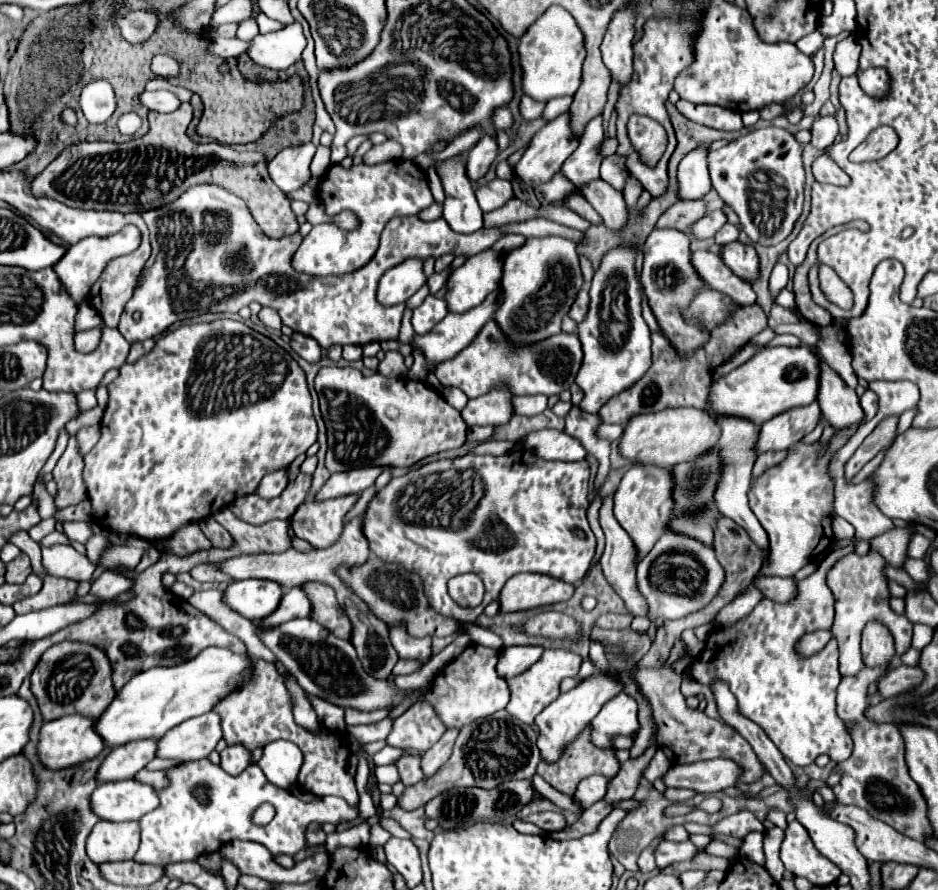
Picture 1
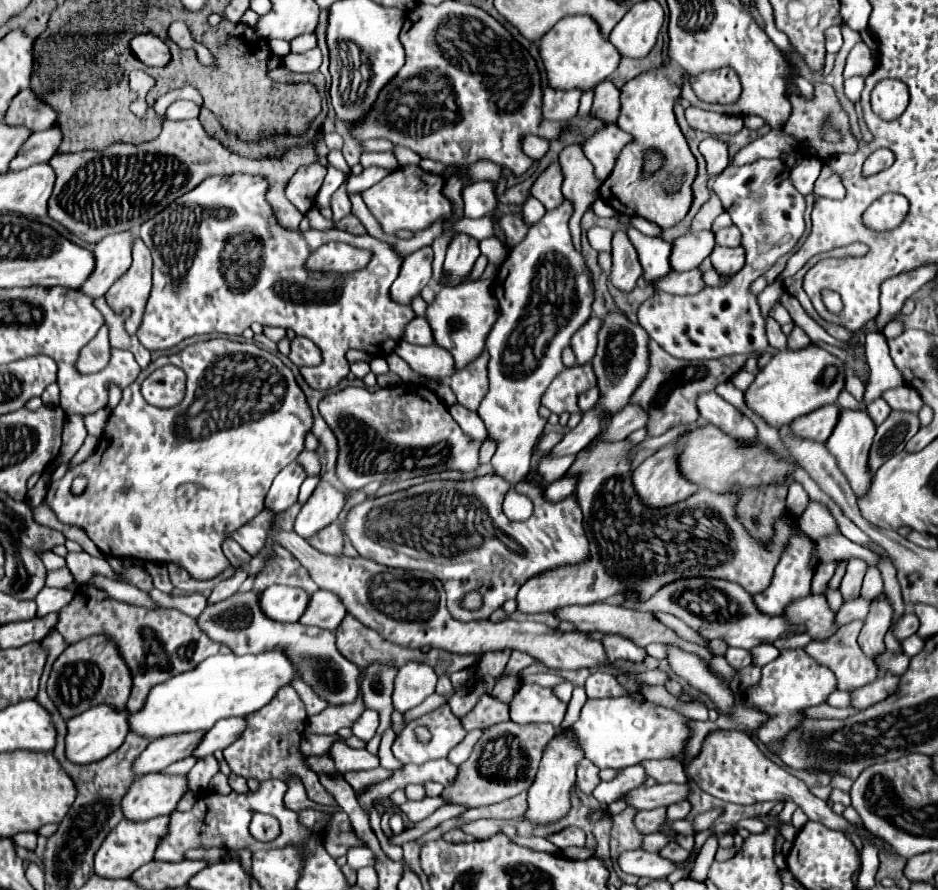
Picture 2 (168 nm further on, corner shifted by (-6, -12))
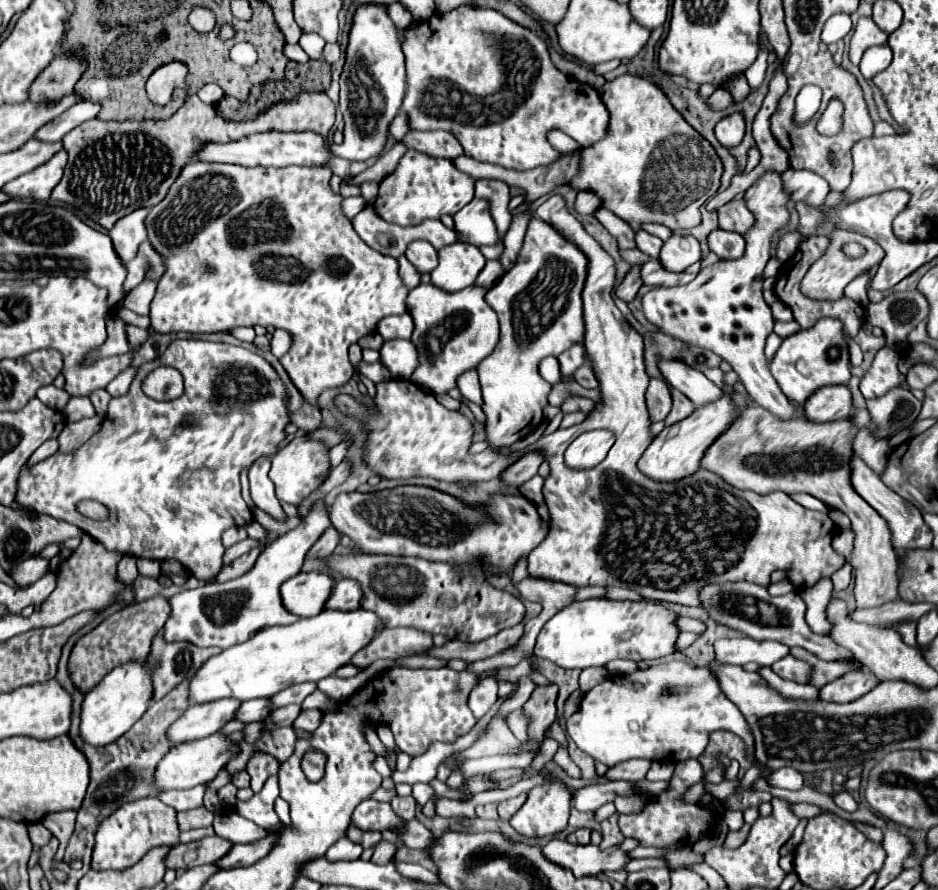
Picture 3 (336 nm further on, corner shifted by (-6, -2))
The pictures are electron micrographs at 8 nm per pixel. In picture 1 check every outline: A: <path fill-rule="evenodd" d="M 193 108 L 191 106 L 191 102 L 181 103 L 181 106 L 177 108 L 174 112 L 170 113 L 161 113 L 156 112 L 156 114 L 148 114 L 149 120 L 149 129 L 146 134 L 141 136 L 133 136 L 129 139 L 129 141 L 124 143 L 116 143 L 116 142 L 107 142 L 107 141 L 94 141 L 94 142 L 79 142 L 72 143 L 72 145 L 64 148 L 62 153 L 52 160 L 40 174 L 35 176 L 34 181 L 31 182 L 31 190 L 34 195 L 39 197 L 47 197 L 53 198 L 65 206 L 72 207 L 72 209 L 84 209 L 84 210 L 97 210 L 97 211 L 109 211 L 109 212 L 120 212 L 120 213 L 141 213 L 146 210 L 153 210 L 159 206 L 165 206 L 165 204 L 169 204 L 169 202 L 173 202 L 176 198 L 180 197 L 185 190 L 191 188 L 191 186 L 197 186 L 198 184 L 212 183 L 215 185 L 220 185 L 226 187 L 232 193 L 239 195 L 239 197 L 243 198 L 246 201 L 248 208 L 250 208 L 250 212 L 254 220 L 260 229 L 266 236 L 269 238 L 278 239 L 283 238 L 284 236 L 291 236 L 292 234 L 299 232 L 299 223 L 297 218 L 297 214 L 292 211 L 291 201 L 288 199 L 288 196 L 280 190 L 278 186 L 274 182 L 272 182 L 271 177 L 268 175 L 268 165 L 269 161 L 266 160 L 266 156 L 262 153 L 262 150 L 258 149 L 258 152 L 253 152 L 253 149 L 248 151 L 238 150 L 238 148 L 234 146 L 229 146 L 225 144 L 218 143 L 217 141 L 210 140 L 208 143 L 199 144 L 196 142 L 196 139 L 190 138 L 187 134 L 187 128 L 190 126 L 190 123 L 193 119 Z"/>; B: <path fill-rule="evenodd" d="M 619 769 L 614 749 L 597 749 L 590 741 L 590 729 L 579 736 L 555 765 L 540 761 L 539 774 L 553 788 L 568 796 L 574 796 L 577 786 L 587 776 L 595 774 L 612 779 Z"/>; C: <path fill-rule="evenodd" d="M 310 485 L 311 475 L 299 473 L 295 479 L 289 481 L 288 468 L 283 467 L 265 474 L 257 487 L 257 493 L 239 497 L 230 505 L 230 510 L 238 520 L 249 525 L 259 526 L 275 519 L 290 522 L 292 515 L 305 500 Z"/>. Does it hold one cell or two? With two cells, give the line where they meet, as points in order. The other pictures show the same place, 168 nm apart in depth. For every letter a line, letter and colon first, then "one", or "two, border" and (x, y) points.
A: one
B: one
C: two, border (289, 481), (275, 497), (264, 498), (256, 493)

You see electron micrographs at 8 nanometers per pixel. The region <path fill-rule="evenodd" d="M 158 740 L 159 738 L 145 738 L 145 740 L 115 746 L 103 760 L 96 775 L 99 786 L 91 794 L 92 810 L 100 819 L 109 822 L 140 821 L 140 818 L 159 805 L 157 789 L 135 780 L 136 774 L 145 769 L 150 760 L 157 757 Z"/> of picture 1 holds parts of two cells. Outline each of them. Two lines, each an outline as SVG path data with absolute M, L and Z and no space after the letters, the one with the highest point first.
M145 738L113 747L98 769L98 783L135 778L150 760L157 757L158 740L159 738Z
M135 778L99 783L91 794L94 814L109 822L140 821L159 803L157 789Z

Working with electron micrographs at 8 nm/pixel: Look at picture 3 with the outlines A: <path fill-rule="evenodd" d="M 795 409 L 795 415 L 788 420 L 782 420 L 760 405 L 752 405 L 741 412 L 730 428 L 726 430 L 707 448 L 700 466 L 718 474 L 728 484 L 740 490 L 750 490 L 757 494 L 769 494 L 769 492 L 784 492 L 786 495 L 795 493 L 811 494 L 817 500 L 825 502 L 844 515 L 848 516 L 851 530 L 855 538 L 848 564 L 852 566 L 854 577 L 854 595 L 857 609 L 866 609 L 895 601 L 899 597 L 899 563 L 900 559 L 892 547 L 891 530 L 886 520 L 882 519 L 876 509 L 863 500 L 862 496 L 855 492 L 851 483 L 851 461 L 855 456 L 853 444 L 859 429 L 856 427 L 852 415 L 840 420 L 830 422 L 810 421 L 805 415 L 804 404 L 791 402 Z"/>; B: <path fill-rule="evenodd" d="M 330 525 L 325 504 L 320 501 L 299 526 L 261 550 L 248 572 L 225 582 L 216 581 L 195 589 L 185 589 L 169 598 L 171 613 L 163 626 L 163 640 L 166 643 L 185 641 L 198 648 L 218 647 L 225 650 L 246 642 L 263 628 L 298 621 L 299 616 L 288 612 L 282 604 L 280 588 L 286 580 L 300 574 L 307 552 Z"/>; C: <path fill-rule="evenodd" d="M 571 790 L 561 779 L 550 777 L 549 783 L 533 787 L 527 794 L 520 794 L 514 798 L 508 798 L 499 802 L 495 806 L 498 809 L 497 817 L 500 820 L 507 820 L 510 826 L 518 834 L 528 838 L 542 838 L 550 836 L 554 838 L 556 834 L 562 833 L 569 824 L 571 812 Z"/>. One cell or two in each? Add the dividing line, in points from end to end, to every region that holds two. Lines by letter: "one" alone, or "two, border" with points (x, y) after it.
A: one
B: one
C: two, border (527, 794), (525, 802), (509, 820)

